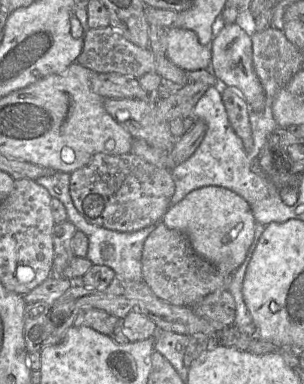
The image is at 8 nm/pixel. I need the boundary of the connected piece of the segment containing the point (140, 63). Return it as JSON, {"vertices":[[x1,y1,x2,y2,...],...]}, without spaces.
{"vertices":[[111,26,90,28,86,32,82,52,75,63,99,73,118,73,138,79,145,73,156,72,162,79,180,87,188,83,186,72,173,64,165,55,156,55,150,48,141,48,133,44]]}

